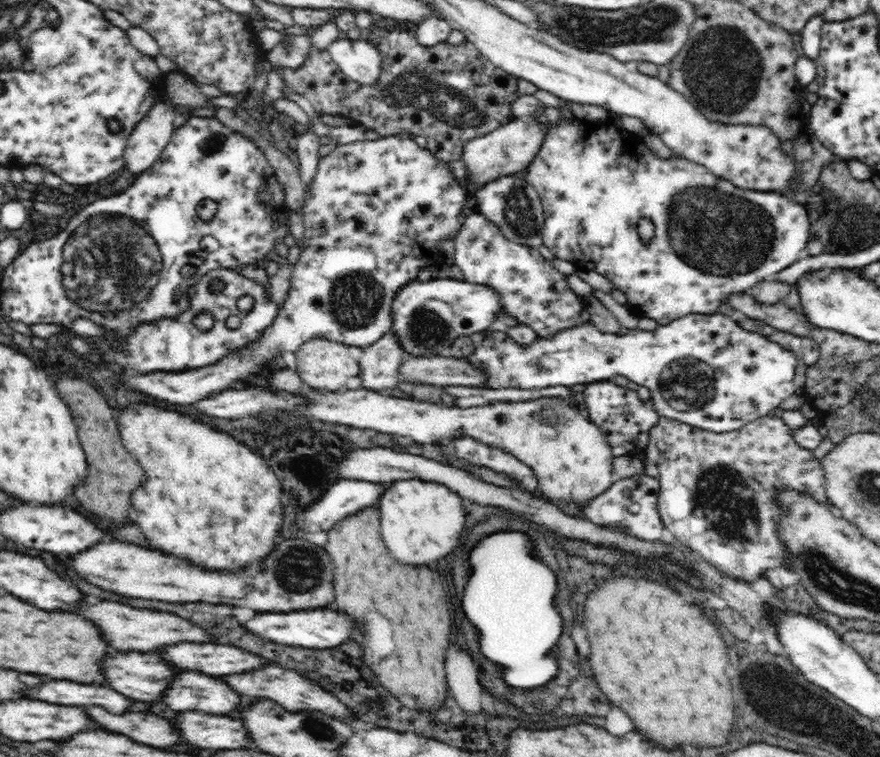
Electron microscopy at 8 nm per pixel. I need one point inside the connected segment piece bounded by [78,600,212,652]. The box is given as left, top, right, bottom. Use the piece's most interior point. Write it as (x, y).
(124, 628)

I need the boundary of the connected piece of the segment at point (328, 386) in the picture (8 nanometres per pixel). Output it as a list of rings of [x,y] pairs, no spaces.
[[[315,338],[296,352],[296,372],[308,386],[322,391],[344,390],[346,380],[359,376],[359,362],[350,356],[350,348],[338,341]]]

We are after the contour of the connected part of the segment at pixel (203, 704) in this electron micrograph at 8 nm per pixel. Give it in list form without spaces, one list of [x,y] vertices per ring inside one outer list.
[[[200,672],[176,674],[162,696],[162,702],[172,710],[200,710],[222,716],[228,716],[234,710],[239,712],[244,700],[247,698],[236,693],[232,686]]]

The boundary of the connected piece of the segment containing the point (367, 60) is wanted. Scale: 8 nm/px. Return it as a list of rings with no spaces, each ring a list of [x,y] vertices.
[[[341,34],[327,49],[343,74],[354,82],[373,85],[380,78],[382,55],[368,40],[359,41],[355,35]]]

